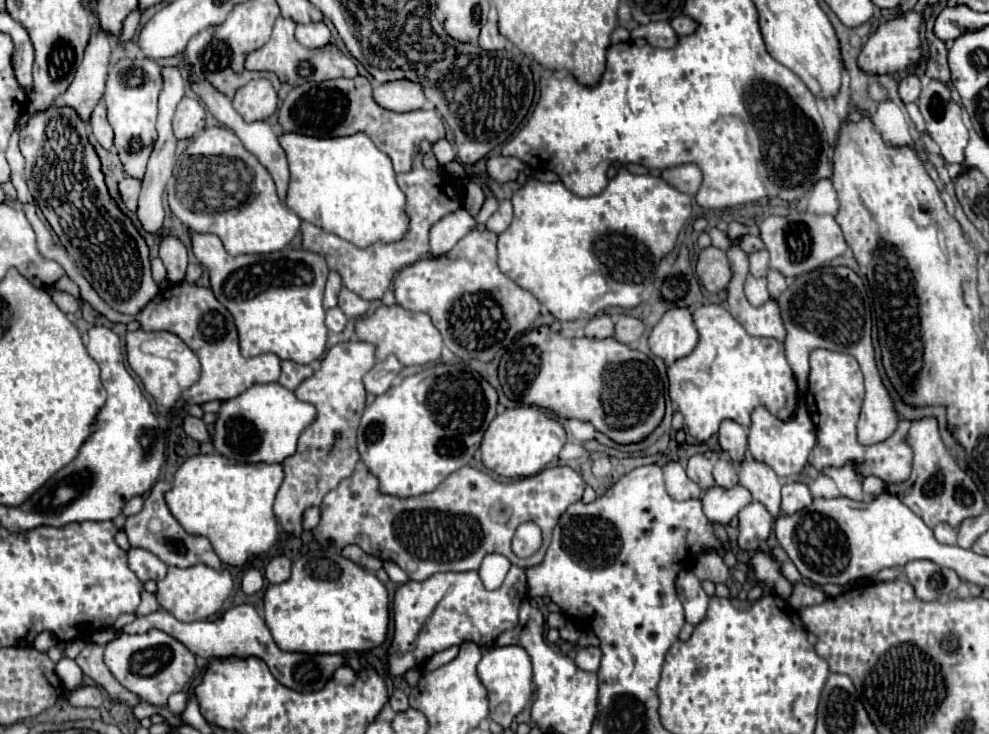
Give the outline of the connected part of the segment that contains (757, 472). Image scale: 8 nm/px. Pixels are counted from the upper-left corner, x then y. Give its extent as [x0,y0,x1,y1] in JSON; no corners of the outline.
[737,460,781,518]

